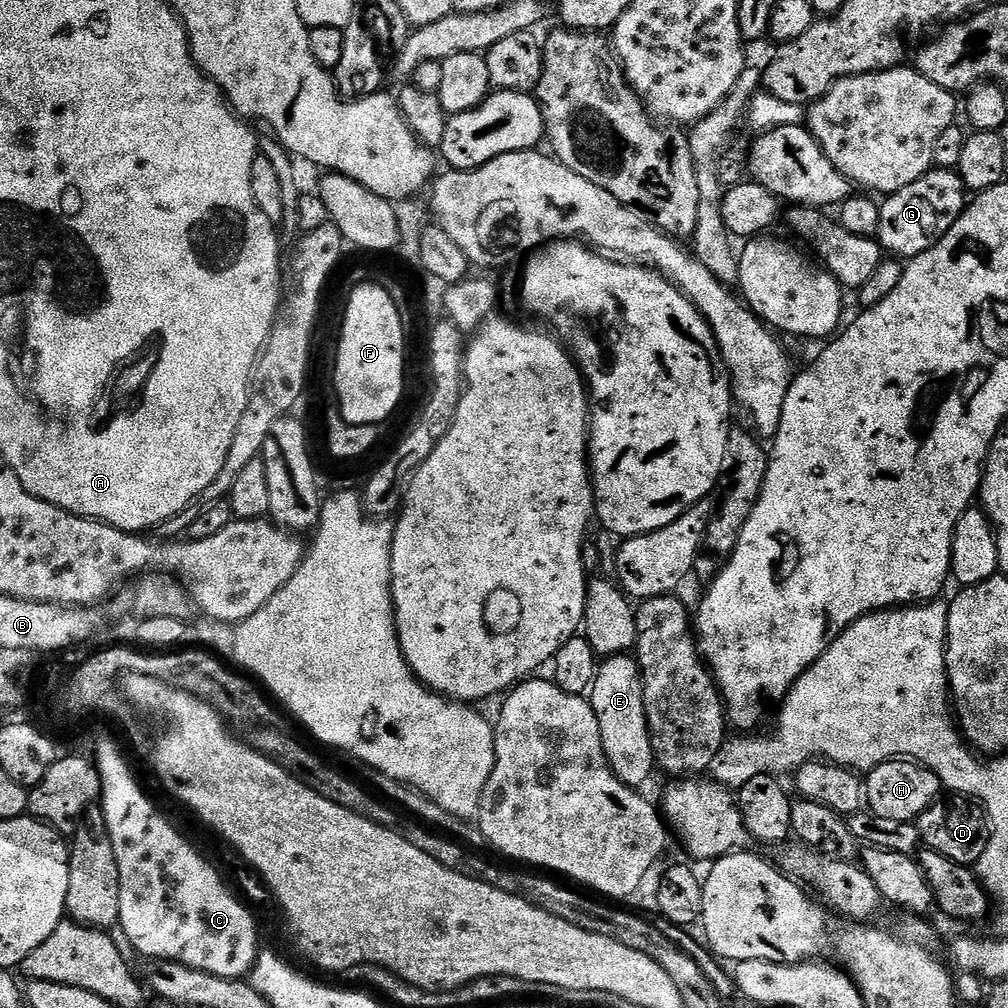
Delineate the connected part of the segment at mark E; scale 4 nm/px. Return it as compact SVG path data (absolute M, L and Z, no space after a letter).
M635 655L607 657L596 669L596 681L592 683L590 703L598 718L598 730L602 734L602 750L612 767L612 773L627 788L643 789L643 784L657 771L654 747L643 702L644 679Z

